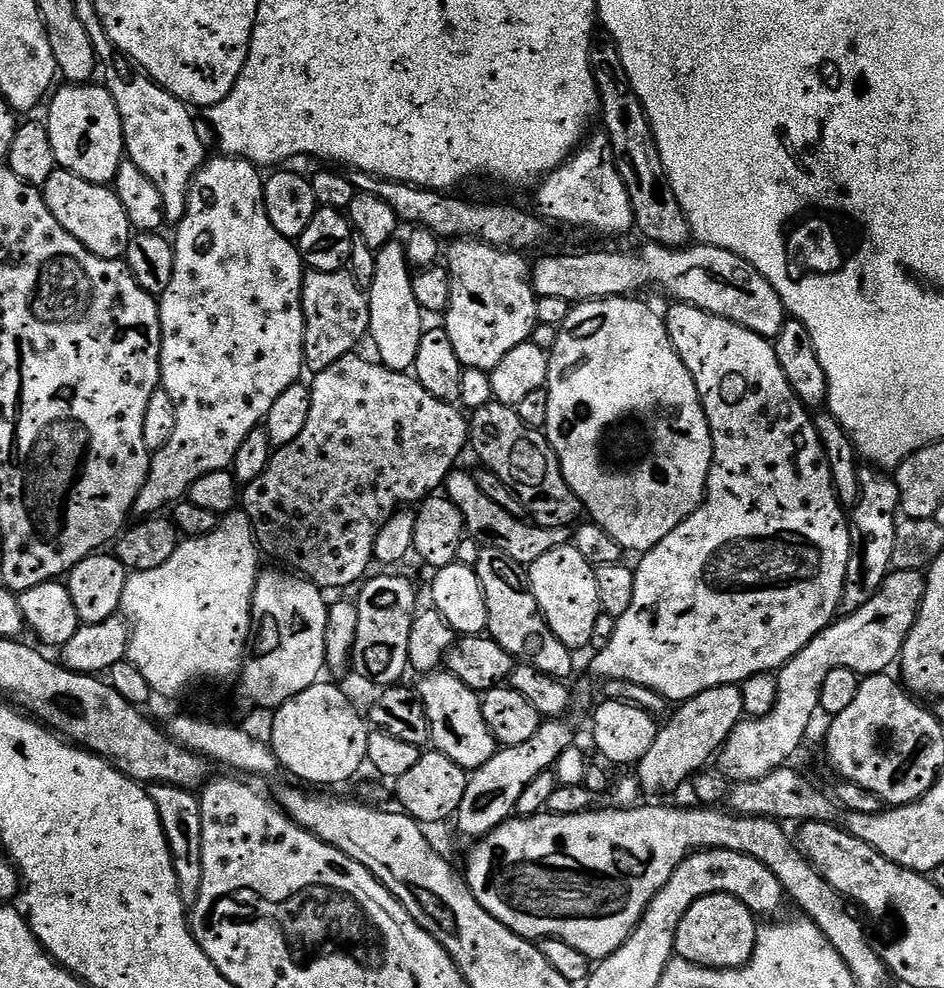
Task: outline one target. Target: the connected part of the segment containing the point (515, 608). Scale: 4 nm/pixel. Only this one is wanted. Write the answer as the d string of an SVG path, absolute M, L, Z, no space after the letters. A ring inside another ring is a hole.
M481 547L480 557L474 567L486 598L487 635L519 663L534 666L534 670L542 670L542 674L553 676L555 680L567 681L567 676L572 672L573 649L564 645L545 622L528 586L525 569L502 554L502 550L486 547Z

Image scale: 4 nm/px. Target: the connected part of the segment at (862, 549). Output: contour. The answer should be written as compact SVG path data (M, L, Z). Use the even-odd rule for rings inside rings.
M875 466L861 467L860 496L850 512L852 549L850 562L846 566L844 593L840 599L840 616L849 616L866 606L866 602L870 602L870 598L874 598L876 591L883 586L892 568L899 507L900 492L896 489L895 479Z

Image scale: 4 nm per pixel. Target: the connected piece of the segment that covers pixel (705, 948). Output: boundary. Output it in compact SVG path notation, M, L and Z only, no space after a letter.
M725 892L710 894L695 900L678 922L674 952L692 964L701 964L703 968L741 968L754 954L757 931L757 917L738 898L727 896Z

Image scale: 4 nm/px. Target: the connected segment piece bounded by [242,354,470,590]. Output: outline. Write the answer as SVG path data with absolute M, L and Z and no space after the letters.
M360 354L344 356L338 362L334 362L334 366L315 373L311 379L310 418L306 418L302 434L298 434L294 442L275 449L272 457L268 459L266 470L262 470L262 474L258 474L258 478L254 478L254 482L250 482L243 489L242 510L250 518L259 551L265 557L273 556L280 563L277 565L295 570L322 590L348 588L351 584L359 585L369 575L368 567L373 567L374 564L374 542L378 538L378 530L386 526L386 522L397 510L405 506L419 505L421 500L433 495L443 485L448 473L457 467L456 459L463 454L464 448L466 452L470 444L470 424L466 416L463 416L465 413L457 405L434 398L416 381L415 375L395 372L379 362L371 364L370 361L363 360Z

